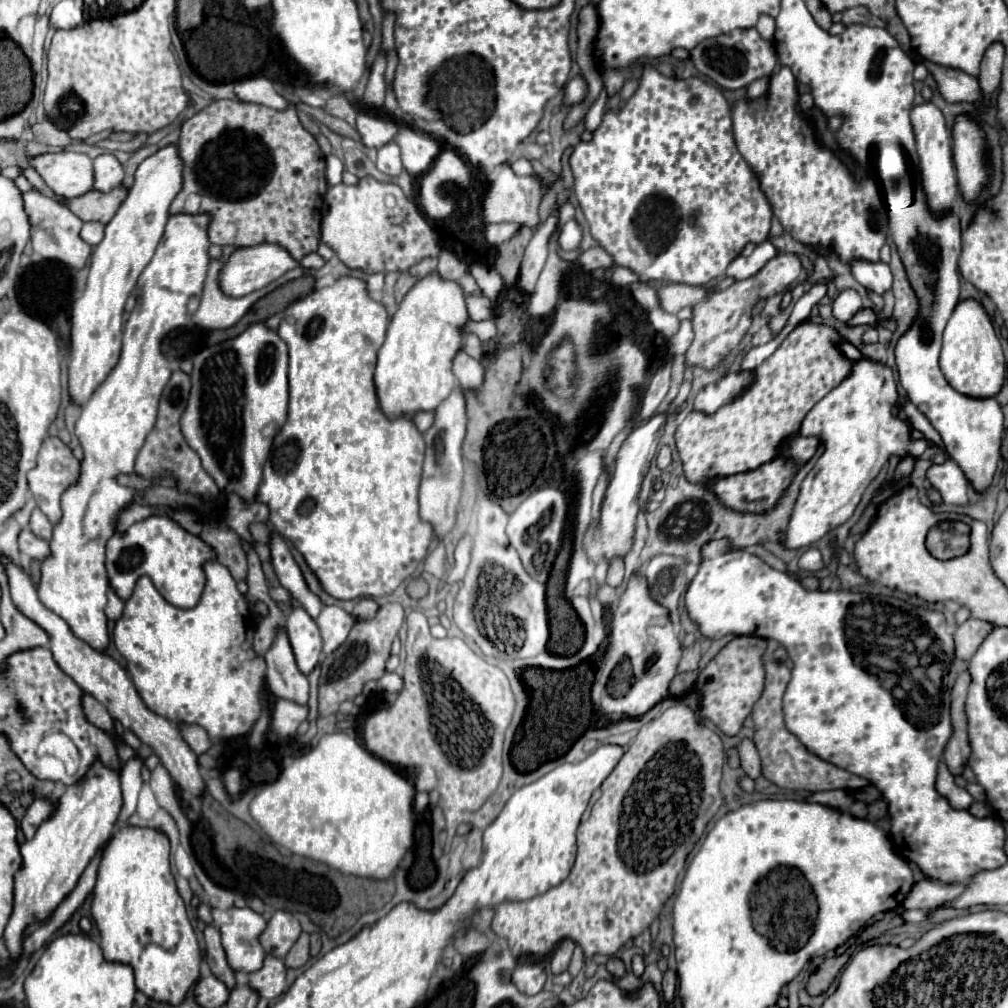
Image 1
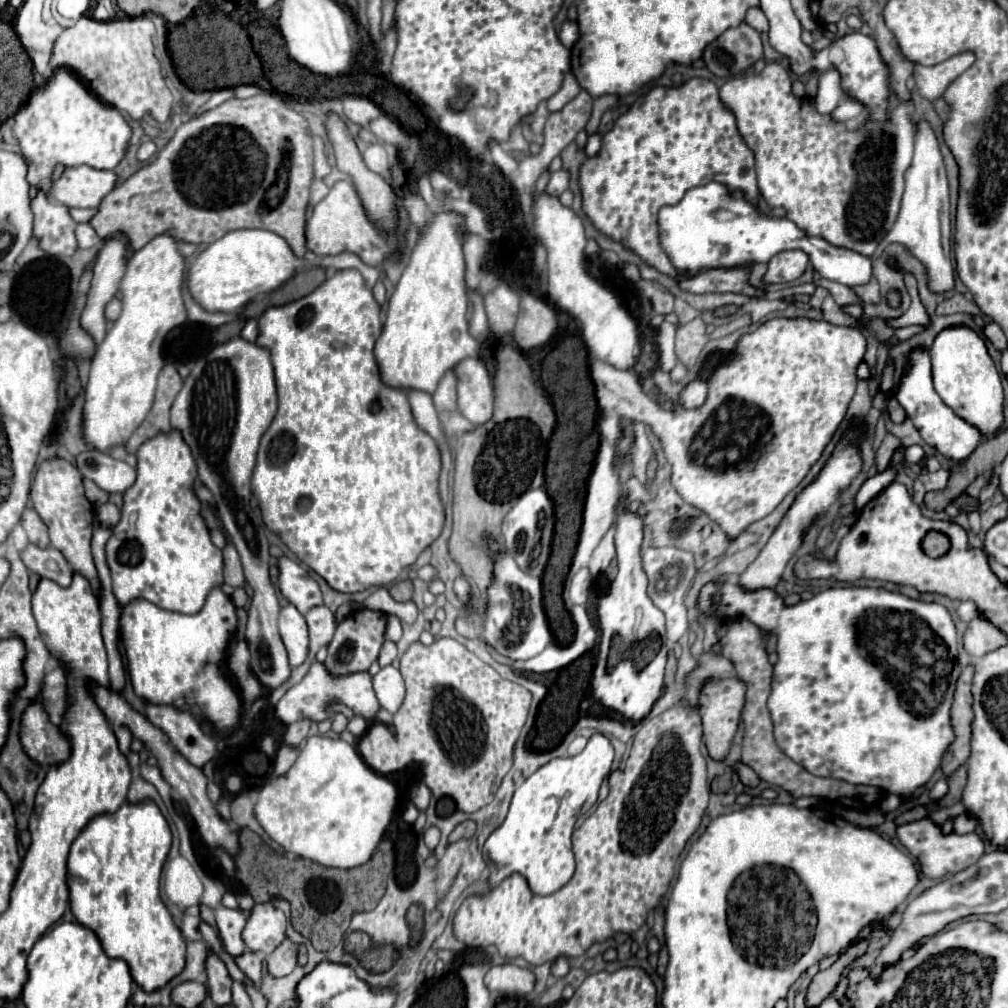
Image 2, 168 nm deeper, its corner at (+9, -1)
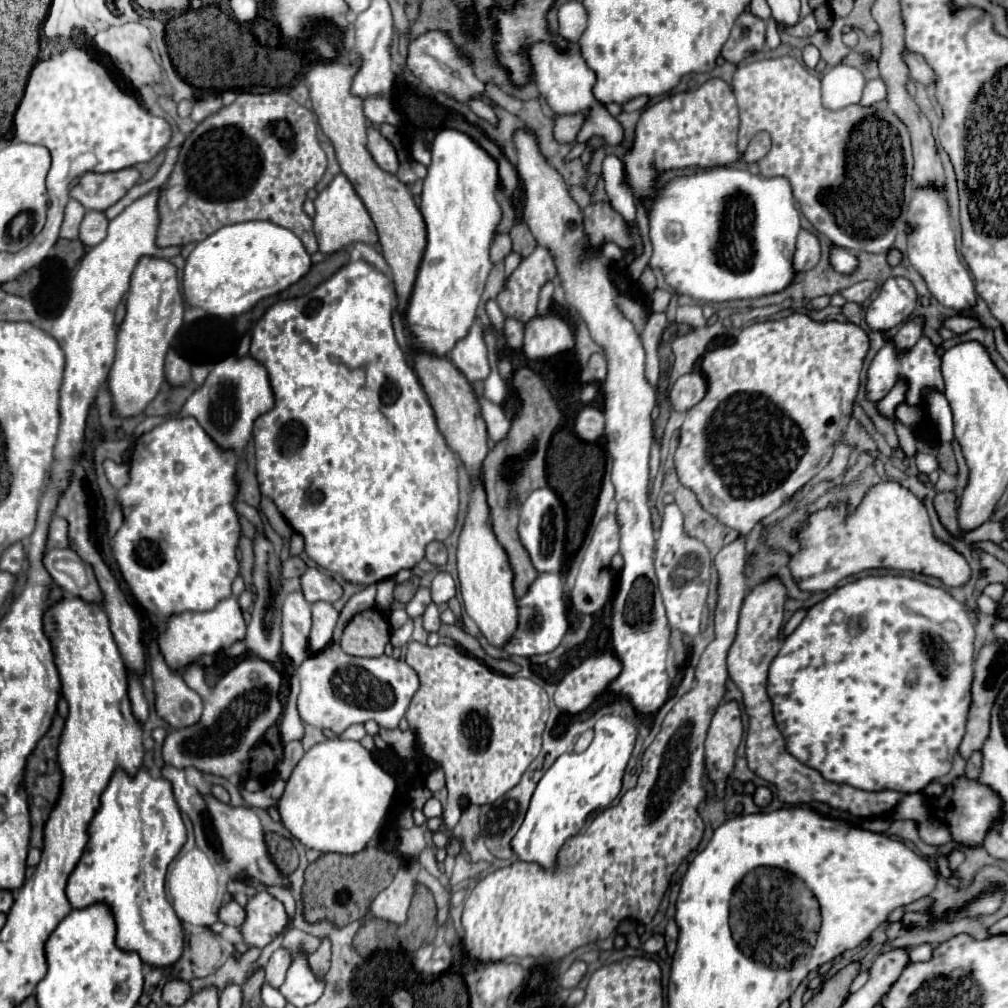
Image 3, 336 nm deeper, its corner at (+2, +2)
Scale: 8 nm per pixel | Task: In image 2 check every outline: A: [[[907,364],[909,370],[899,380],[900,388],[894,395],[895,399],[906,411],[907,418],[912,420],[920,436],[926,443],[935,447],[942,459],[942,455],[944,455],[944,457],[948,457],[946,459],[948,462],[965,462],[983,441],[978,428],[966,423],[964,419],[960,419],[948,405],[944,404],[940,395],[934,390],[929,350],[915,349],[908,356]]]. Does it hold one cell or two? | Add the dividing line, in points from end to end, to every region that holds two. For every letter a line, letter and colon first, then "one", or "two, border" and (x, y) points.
A: one

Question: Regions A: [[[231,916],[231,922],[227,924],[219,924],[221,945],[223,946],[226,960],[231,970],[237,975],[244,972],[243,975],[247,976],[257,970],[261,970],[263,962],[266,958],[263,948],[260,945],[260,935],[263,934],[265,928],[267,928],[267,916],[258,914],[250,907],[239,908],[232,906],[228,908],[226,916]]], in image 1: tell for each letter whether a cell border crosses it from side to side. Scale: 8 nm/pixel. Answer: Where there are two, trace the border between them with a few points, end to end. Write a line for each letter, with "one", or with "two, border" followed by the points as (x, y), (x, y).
A: one

